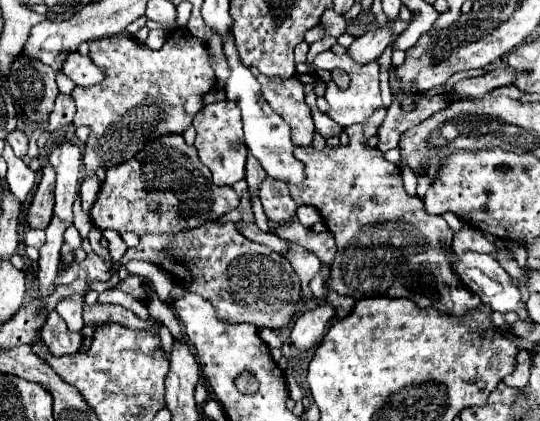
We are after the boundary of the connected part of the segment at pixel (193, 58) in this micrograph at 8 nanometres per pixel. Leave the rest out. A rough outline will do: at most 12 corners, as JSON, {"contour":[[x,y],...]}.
{"contour":[[90,42],[74,88],[86,176],[184,134],[216,76],[206,42]]}

